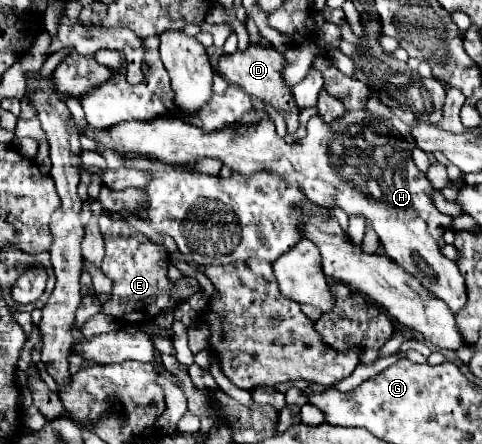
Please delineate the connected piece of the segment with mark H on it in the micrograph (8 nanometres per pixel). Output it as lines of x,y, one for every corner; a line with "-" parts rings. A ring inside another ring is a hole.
346,110
334,122
324,122
318,114
308,120
308,134
296,142
286,144
284,138
276,134
272,120
262,120
252,126
228,126
222,134
202,134
196,126
186,126
186,122
178,122
172,118
156,118
154,122
124,122
124,126
114,126
114,130
94,130
92,126
84,128
84,134
98,140
112,150
142,150
144,154
158,158
160,162
170,164
184,164
184,162
198,162
206,156
218,156
226,166
240,174
252,174
254,170
278,170
278,174
286,174
290,182
298,182
310,198
310,202
322,202
326,208
340,206
348,216
362,214
366,224
376,230
380,236
380,244
386,250
386,256
400,264
408,274
416,276
422,286
436,298
440,298
452,314
460,312
466,306
466,286
462,282
462,274
458,274
458,266
444,258
438,246
438,238
442,238
444,230
450,228
452,218
438,212
430,200
430,192
434,190
432,184
426,180
424,172
412,160
412,144
400,136
398,132
376,132
370,128
372,114
368,110

